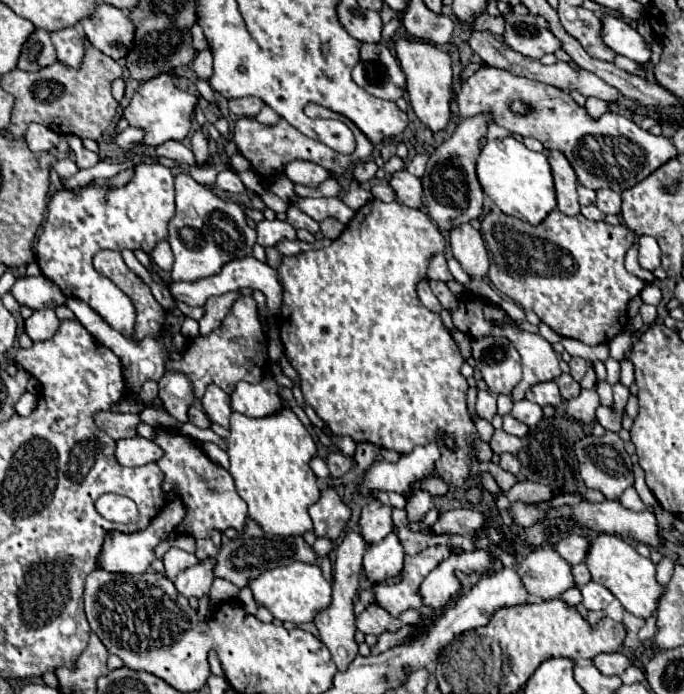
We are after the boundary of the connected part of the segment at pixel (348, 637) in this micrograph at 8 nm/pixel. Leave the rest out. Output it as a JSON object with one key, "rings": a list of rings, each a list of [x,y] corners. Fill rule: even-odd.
{"rings":[[[349,531],[343,543],[337,547],[337,561],[335,561],[335,581],[333,581],[333,601],[331,607],[321,611],[315,617],[315,627],[321,633],[321,641],[327,645],[335,665],[339,671],[347,671],[349,663],[357,657],[357,643],[355,643],[355,615],[353,615],[353,597],[359,589],[359,575],[361,575],[361,559],[365,555],[367,543],[359,531]]]}

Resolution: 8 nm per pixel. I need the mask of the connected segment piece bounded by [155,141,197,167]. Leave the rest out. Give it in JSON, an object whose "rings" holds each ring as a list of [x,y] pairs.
{"rings":[[[167,141],[167,143],[159,145],[155,151],[157,151],[157,155],[167,157],[167,159],[173,159],[173,161],[179,161],[181,165],[189,165],[189,167],[195,167],[197,165],[193,151],[189,147],[185,147],[183,143]]]}

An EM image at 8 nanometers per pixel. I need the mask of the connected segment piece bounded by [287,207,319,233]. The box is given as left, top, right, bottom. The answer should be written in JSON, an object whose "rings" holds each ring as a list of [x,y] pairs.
{"rings":[[[289,207],[287,209],[287,221],[295,227],[295,229],[307,229],[311,233],[319,231],[319,223],[313,221],[311,217],[307,217],[303,211],[299,211],[297,207]]]}

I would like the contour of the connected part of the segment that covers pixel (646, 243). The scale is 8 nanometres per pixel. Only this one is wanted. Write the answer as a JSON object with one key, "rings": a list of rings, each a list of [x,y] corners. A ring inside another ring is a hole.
{"rings":[[[649,235],[639,237],[639,263],[649,271],[661,267],[661,249],[657,241]]]}

